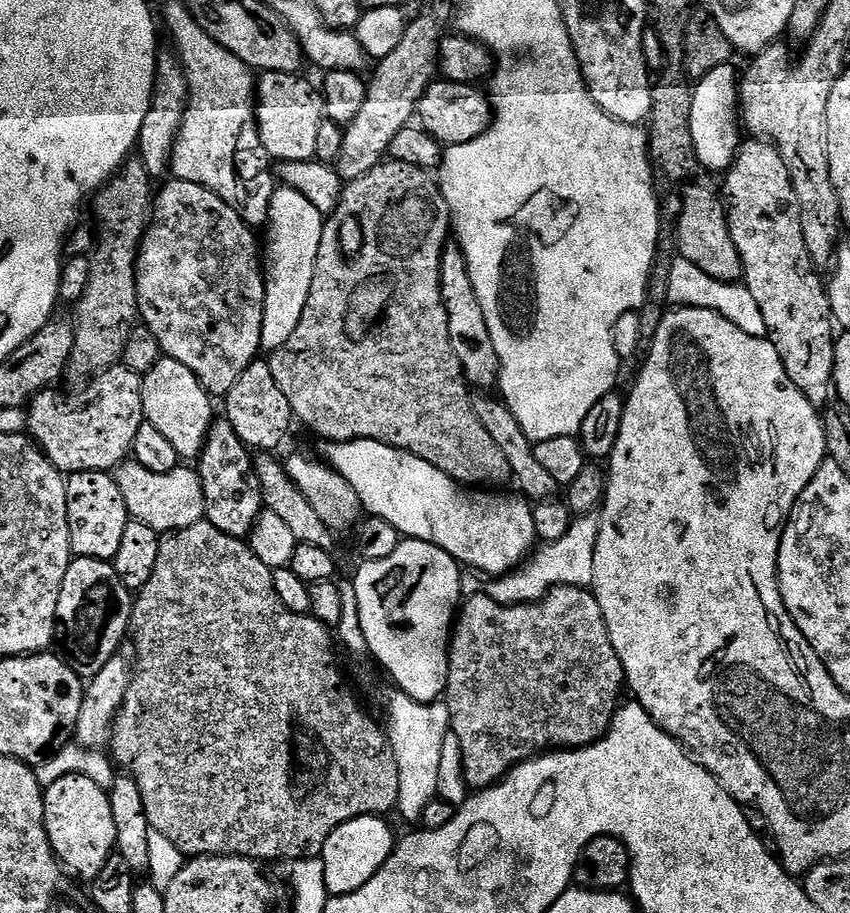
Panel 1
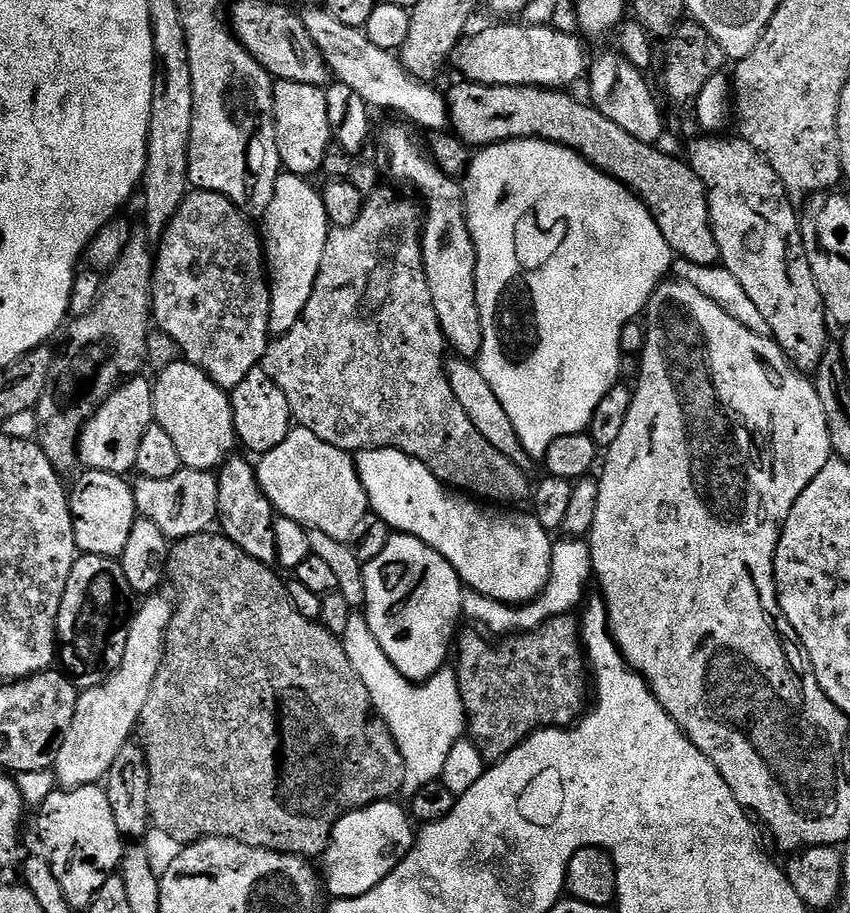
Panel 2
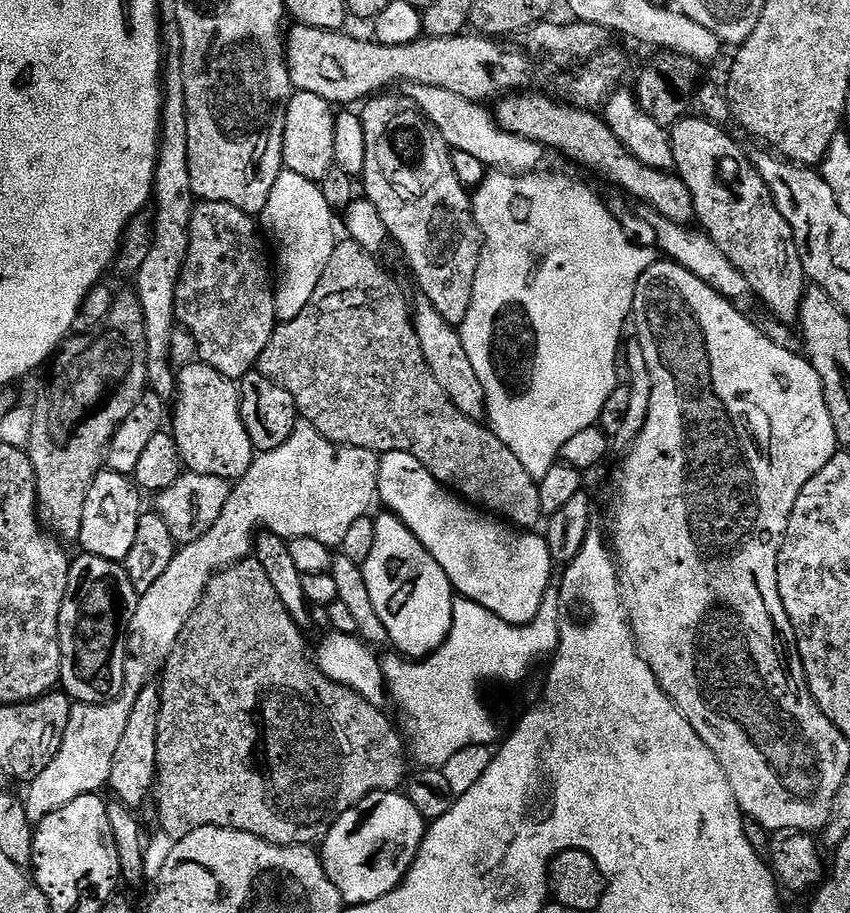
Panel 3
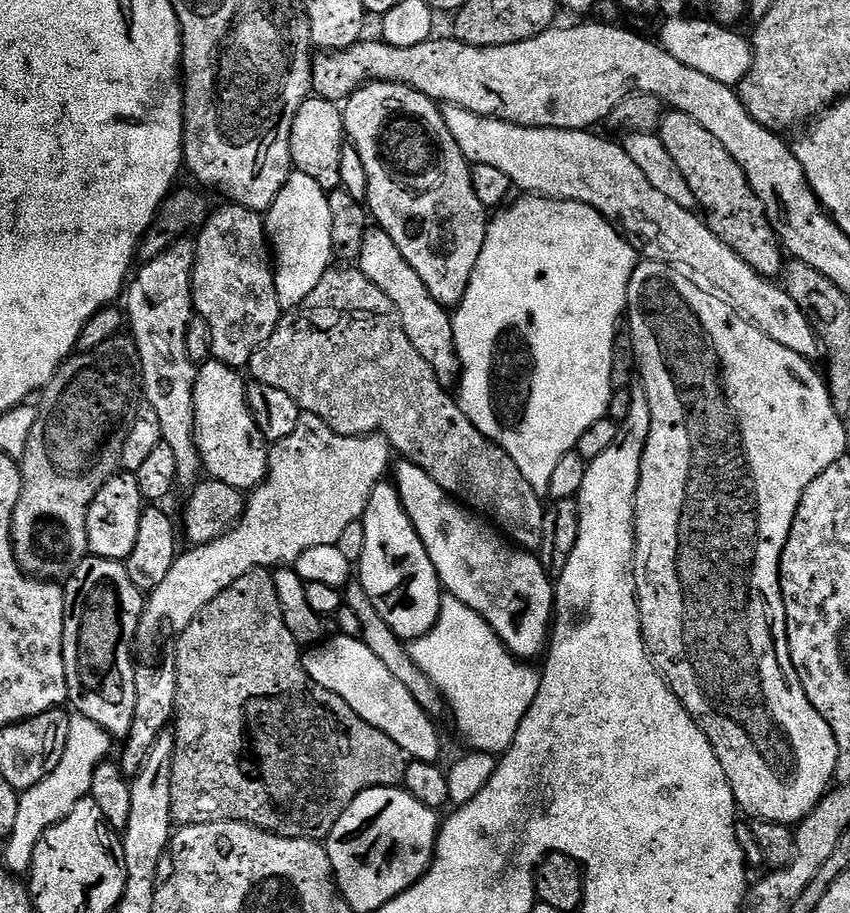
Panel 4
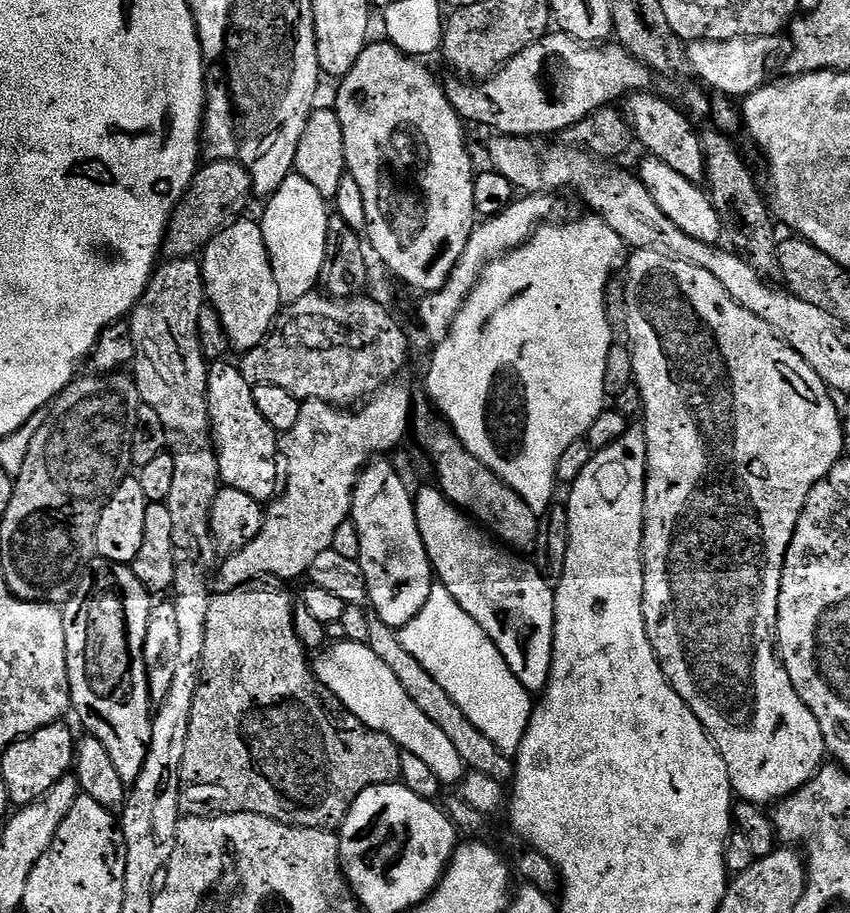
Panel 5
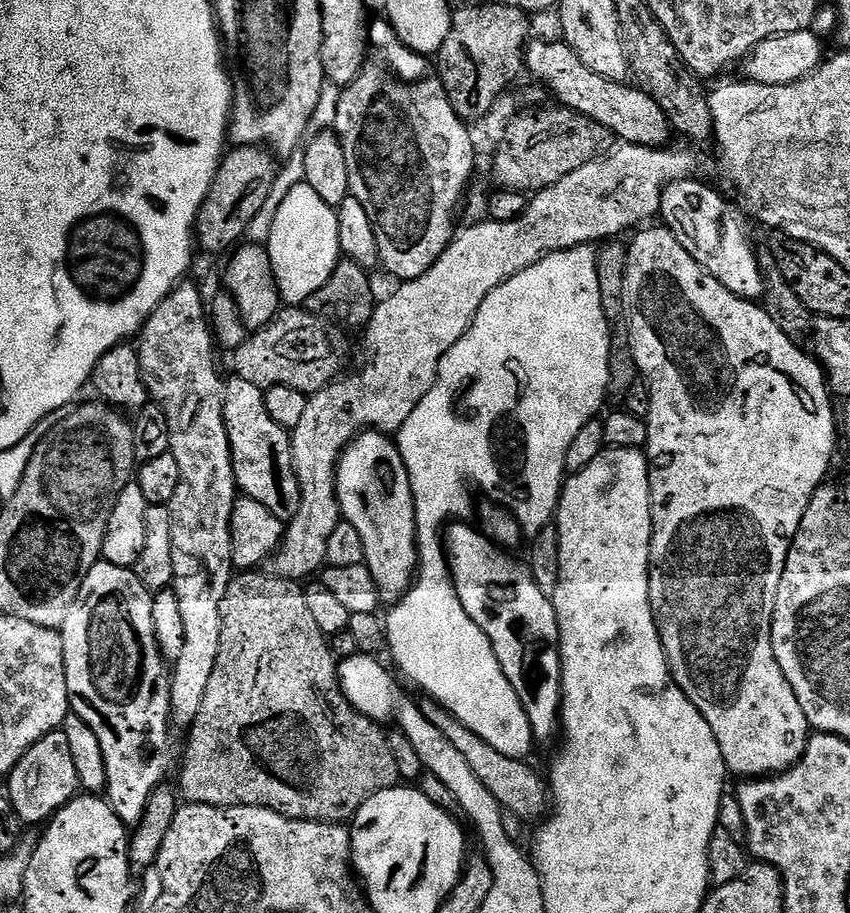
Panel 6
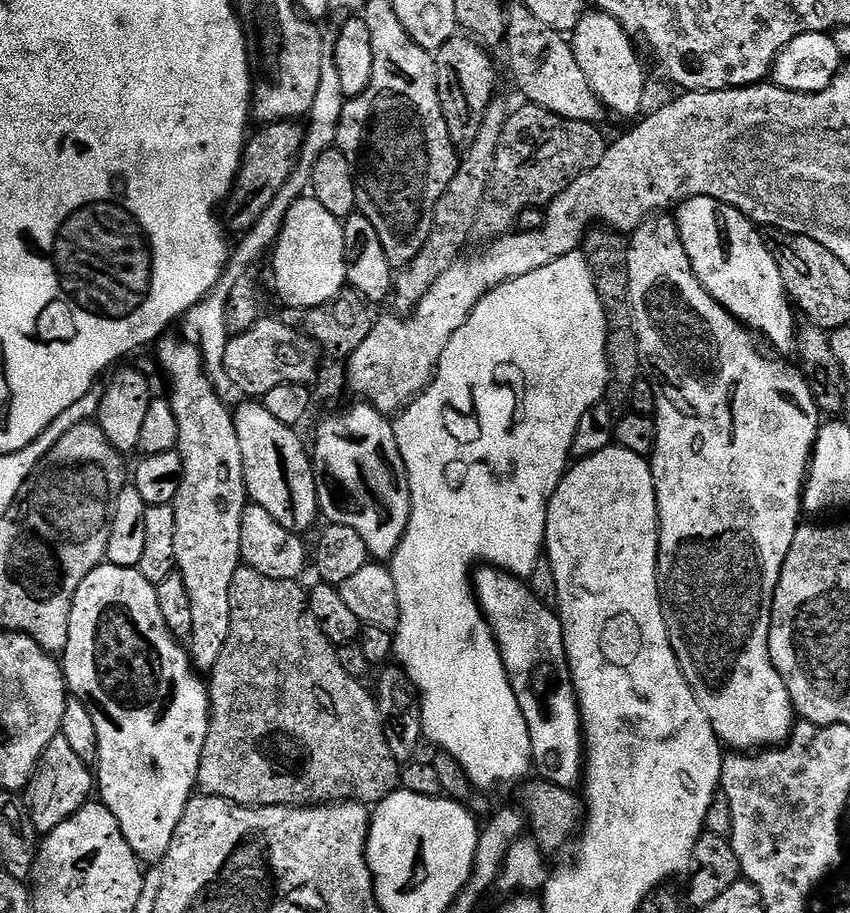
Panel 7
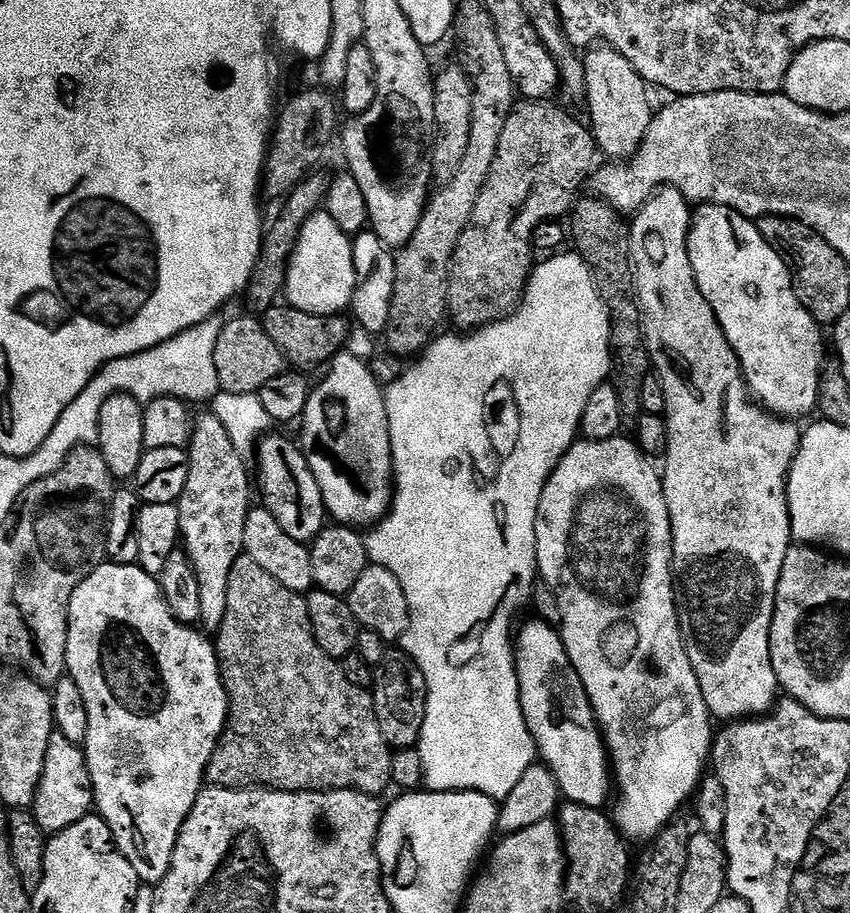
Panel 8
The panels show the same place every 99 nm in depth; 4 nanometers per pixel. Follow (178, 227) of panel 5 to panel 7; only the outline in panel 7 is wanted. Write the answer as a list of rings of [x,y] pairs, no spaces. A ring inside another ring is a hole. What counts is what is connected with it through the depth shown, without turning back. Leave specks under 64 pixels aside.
[[[277,120],[274,124],[257,127],[257,132],[255,129],[251,133],[244,146],[240,172],[232,183],[232,191],[227,200],[222,204],[222,220],[229,233],[243,234],[253,228],[258,218],[262,218],[262,210],[266,210],[266,206],[274,202],[278,190],[282,190],[282,186],[286,184],[286,178],[290,178],[304,141],[305,129],[298,125],[296,120]]]

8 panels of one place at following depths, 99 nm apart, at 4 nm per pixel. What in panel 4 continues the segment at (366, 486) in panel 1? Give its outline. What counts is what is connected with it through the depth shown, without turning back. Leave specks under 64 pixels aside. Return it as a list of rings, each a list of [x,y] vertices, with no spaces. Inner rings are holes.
[[[401,459],[399,463],[394,477],[396,490],[418,538],[422,538],[426,546],[426,554],[430,554],[430,562],[434,562],[434,570],[443,591],[451,599],[462,602],[470,606],[470,610],[477,612],[496,631],[498,639],[517,660],[535,661],[535,656],[539,657],[549,643],[550,625],[554,620],[554,584],[549,573],[545,572],[533,553],[509,546],[505,537],[487,519],[481,518],[444,492],[442,486],[438,486],[438,482],[434,482],[434,478],[426,474],[426,470],[411,464],[409,460]]]

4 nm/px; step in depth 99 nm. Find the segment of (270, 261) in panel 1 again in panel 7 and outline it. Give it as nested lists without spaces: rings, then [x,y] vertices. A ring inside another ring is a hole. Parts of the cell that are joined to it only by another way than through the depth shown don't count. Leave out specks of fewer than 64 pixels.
[[[301,198],[295,200],[290,206],[290,210],[286,214],[284,219],[284,225],[280,231],[280,237],[276,240],[274,247],[270,252],[270,260],[272,258],[272,280],[276,283],[276,292],[280,295],[281,305],[284,308],[313,308],[319,304],[324,304],[327,300],[332,300],[334,297],[340,295],[345,291],[346,278],[347,278],[347,266],[344,261],[343,254],[343,223],[334,218],[334,214],[330,214],[330,210],[326,210],[326,206],[322,206],[322,202],[318,202],[314,198]]]

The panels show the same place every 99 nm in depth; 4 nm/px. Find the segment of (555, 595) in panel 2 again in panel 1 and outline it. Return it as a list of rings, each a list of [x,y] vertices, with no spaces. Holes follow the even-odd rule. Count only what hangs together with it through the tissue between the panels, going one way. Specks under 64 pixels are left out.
[[[565,538],[552,543],[545,543],[540,548],[542,549],[541,552],[538,553],[539,551],[537,551],[531,557],[527,567],[521,572],[511,572],[493,579],[491,581],[492,585],[486,588],[487,595],[491,596],[493,600],[500,601],[501,604],[515,604],[517,602],[539,600],[545,592],[561,586],[587,589],[591,585],[592,575],[594,574],[596,541],[592,538],[588,538],[588,540],[572,539]]]

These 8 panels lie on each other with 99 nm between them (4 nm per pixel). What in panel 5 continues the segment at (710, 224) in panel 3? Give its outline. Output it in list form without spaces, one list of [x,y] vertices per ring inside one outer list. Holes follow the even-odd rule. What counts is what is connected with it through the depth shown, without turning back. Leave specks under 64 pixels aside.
[[[652,90],[633,92],[626,100],[626,105],[628,104],[626,115],[632,121],[632,130],[639,147],[641,144],[647,155],[657,156],[659,160],[666,162],[670,170],[678,170],[682,178],[703,185],[706,180],[706,169],[704,147],[700,141],[701,133],[698,128],[696,132],[695,126],[691,124],[693,121],[679,107],[676,109],[670,101],[663,100],[654,93],[655,91]]]

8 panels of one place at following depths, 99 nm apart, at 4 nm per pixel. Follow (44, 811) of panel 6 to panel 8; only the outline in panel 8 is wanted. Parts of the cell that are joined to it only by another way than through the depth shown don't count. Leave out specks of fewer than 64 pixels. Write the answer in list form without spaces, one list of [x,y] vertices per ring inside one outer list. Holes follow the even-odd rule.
[[[53,731],[50,746],[46,746],[46,762],[42,766],[42,778],[38,782],[31,814],[46,834],[55,834],[74,826],[93,811],[94,797],[88,760],[81,745],[64,738],[60,731]]]

